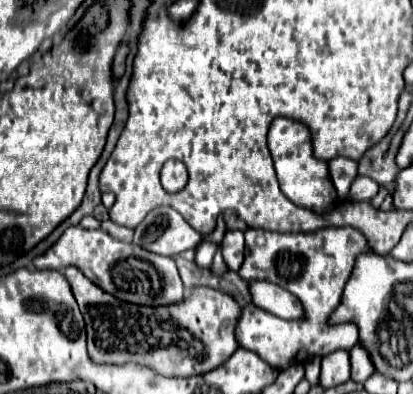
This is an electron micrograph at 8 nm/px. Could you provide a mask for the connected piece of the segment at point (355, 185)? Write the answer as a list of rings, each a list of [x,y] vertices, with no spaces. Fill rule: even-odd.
[[[357,176],[353,181],[348,199],[352,201],[366,201],[372,199],[378,191],[380,186],[369,177]]]

